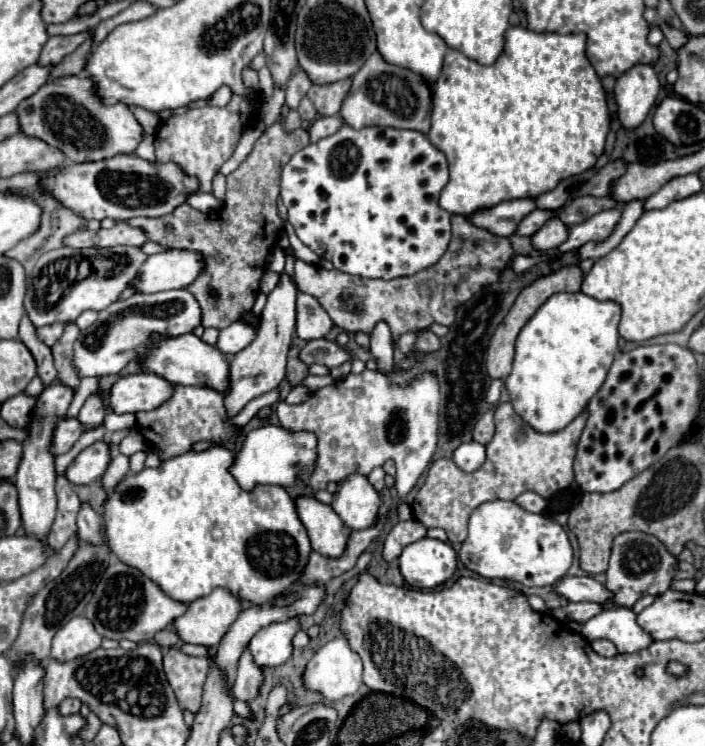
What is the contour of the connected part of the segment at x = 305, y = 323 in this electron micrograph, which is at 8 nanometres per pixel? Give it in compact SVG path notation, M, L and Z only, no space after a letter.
M297 294L297 336L301 340L325 338L333 328L329 314L323 306L309 294Z

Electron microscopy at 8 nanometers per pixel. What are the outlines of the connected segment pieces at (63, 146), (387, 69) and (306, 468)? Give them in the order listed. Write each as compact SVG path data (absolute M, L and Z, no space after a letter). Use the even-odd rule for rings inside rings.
M85 76L47 80L33 96L19 104L17 114L27 136L51 144L73 162L95 162L117 154L131 154L143 140L143 128L131 108L123 108L123 104L107 108L95 96L95 84Z
M373 52L363 68L353 76L351 92L341 108L341 118L353 128L365 126L393 126L407 128L427 134L429 132L429 112L431 112L431 90L427 82L413 74L411 70L387 64L379 52Z
M259 426L243 436L239 452L235 452L235 460L229 468L233 478L239 482L239 486L247 492L251 492L259 484L275 484L289 488L297 480L309 482L317 460L317 438L313 432L297 430L291 432L283 426Z

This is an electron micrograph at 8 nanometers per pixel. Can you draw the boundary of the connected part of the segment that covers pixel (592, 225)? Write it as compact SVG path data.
M611 208L587 218L583 224L569 226L569 238L559 246L559 252L565 254L571 250L577 250L591 240L605 240L611 234L611 228L615 228L615 224L619 222L619 216L621 216L621 210Z

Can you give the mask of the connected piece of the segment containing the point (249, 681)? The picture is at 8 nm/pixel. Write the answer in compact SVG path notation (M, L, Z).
M245 650L243 656L241 656L241 660L239 660L237 680L235 680L233 694L235 694L239 700L251 700L251 698L257 696L261 684L263 684L261 668L251 660L251 654Z

